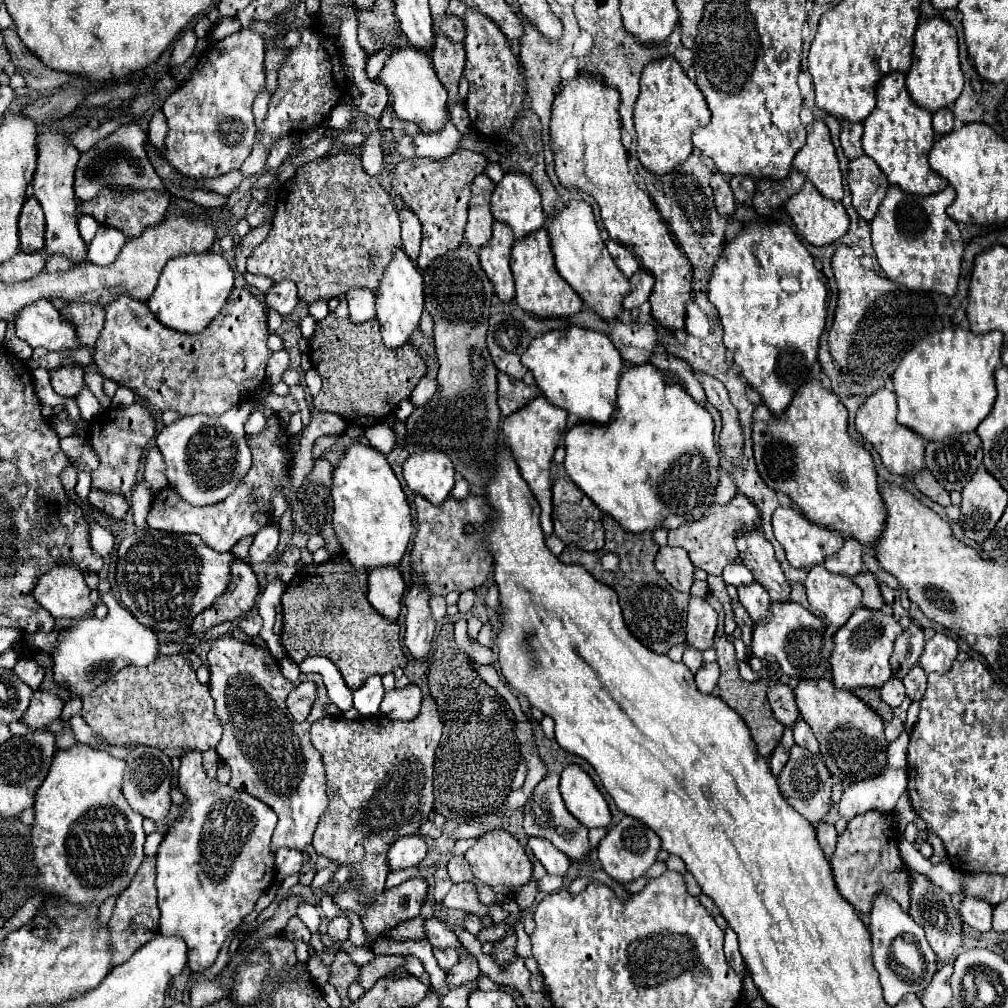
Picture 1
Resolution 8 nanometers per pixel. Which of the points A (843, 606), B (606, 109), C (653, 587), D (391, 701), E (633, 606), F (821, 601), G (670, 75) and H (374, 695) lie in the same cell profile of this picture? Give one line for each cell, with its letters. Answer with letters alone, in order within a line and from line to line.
A F
B
C E
D
G
H

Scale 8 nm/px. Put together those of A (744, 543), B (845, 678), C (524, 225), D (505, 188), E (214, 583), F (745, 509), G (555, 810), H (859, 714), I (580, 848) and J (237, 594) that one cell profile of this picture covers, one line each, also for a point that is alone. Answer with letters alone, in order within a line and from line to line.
A
B
C D
E
F
G I
H
J

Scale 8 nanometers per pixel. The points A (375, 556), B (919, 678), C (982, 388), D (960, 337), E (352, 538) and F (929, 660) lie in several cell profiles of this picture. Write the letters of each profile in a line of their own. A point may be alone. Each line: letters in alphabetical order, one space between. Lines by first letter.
A E
B
C D
F

